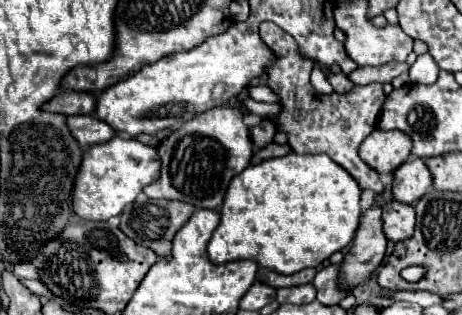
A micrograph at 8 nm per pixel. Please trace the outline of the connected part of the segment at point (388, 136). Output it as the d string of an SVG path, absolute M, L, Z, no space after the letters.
M374 130L360 146L360 158L374 170L394 172L408 160L412 138L400 130Z

